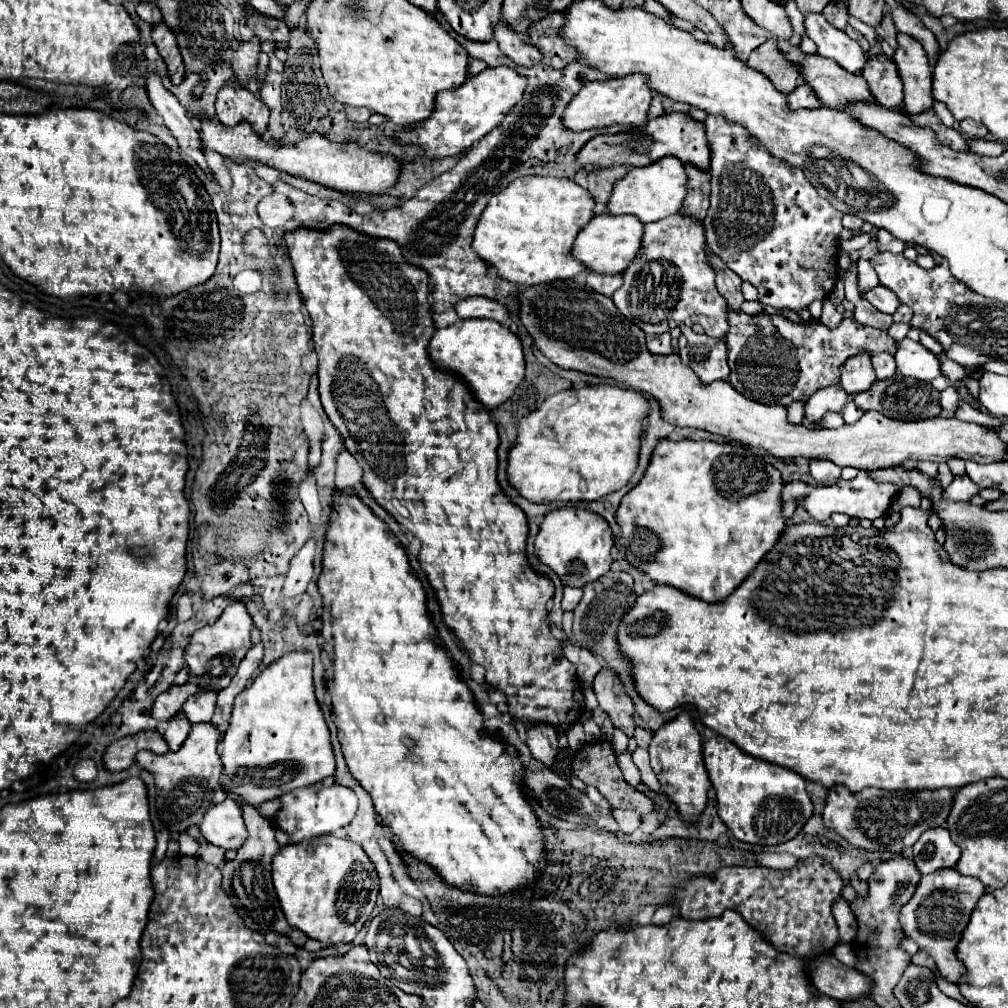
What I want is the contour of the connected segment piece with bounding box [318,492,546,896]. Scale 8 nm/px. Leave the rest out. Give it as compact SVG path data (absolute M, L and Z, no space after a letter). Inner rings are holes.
M340 492L340 498L332 504L332 514L328 518L326 528L326 540L324 540L324 552L322 552L322 574L318 578L318 592L322 596L322 606L326 612L320 617L323 626L319 630L321 647L330 655L330 666L326 668L326 686L332 700L332 712L334 722L338 726L338 740L342 744L342 752L346 758L346 764L354 778L360 782L360 786L372 796L376 814L382 818L382 822L392 830L392 834L398 840L398 846L410 852L414 858L428 862L450 886L458 890L472 890L476 894L488 894L488 896L502 896L506 892L518 892L524 890L536 876L540 868L544 868L544 836L538 824L536 814L532 812L530 804L526 802L520 786L522 778L522 764L516 754L516 748L498 740L492 740L490 736L480 734L470 718L470 712L478 712L472 692L468 690L466 682L458 676L458 672L452 668L452 660L444 652L444 648L438 644L438 634L428 618L426 610L426 592L422 588L422 582L414 576L406 550L402 548L400 540L390 532L390 528L374 516L374 512L352 494ZM402 736L412 736L416 740L416 750L408 750L402 742Z

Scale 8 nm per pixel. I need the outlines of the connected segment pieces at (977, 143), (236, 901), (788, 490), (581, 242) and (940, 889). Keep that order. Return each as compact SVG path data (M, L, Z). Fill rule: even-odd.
M968 140L968 146L972 152L980 154L980 156L1000 156L1006 146L1004 142L994 142L994 140Z
M248 804L242 806L242 816L244 816L244 822L246 822L246 828L248 828L248 838L246 838L244 846L238 848L236 858L222 868L224 892L232 898L232 906L236 906L236 912L240 914L240 918L244 918L244 924L250 930L256 930L256 932L262 932L262 934L266 934L268 930L274 930L278 934L286 934L292 940L292 944L302 946L308 938L284 920L284 914L278 906L276 892L274 892L274 886L272 886L270 862L272 862L274 854L278 852L274 828L270 826L270 820L266 816L260 816L256 806L248 806Z
M794 482L794 484L784 484L782 488L782 502L788 502L788 500L802 500L808 492L808 486L802 484L802 482Z
M610 214L594 216L576 236L576 242L572 246L572 256L578 262L582 262L590 272L622 274L640 250L642 230L644 224L640 224L640 220L634 216L610 216Z
M940 868L934 874L922 876L920 884L916 886L916 892L912 896L912 902L908 902L900 910L900 924L908 938L916 940L920 950L926 950L934 960L944 978L950 982L958 982L964 976L964 968L960 962L956 962L956 944L960 940L962 930L966 928L970 914L980 900L980 896L986 892L986 886L976 880L962 876L954 868Z

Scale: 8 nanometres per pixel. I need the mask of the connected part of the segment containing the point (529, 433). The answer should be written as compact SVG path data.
M598 384L584 386L580 390L564 390L546 398L536 412L524 416L518 426L516 444L508 452L508 482L518 494L530 502L546 504L546 502L590 502L598 500L610 492L620 490L636 470L640 436L642 436L642 420L648 414L648 402L642 394Z

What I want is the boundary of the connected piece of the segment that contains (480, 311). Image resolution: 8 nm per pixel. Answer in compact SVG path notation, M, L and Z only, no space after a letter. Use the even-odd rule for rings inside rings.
M464 298L464 300L456 302L454 312L460 318L490 318L500 324L506 324L510 320L506 306L502 306L494 300L488 300L488 298Z

